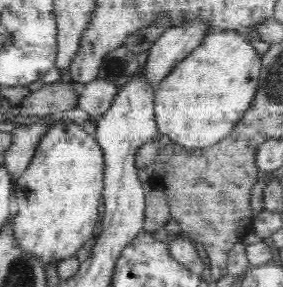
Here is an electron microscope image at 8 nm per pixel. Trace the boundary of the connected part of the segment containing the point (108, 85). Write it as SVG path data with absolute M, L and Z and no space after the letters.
M97 78L80 86L77 105L87 111L90 118L97 122L109 110L117 92L119 92L119 86L111 81Z

